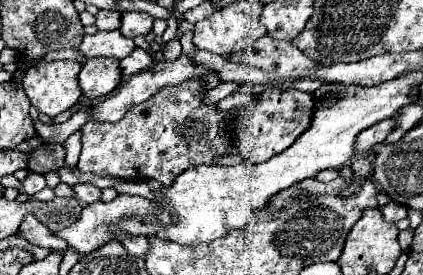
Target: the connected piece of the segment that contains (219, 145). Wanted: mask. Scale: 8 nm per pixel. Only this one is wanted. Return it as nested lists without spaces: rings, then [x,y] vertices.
[[[192,80],[184,82],[184,86],[172,86],[168,90],[162,90],[140,106],[132,106],[132,110],[128,110],[128,114],[124,114],[124,118],[118,122],[88,122],[82,128],[82,154],[78,160],[78,170],[122,180],[152,178],[162,182],[164,186],[170,186],[174,178],[190,166],[212,166],[216,158],[230,154],[234,142],[224,132],[224,120],[230,112],[220,112],[216,104],[204,104],[204,98],[206,82]]]

